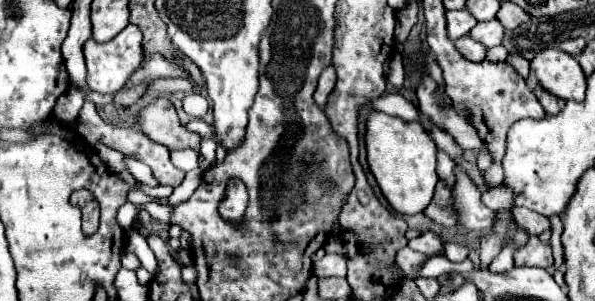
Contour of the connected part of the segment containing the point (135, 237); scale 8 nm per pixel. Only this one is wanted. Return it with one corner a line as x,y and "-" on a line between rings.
128,231
128,235
126,235
126,249
132,251
140,259
140,263
142,263
142,267
146,271
150,271
152,275
158,273
158,261
154,257
152,249
148,247
146,239
138,231

